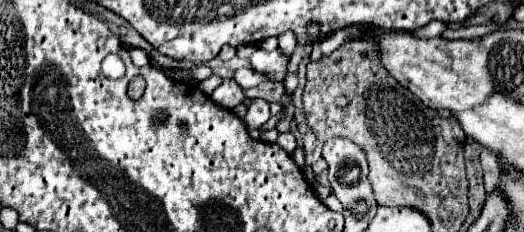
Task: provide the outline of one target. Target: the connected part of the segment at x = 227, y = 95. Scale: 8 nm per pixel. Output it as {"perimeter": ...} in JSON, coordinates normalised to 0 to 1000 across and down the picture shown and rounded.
{"perimeter":[[[429,341],[429,349],[403,401],[403,427],[406,427],[406,444],[414,444],[414,453],[426,461],[426,470],[445,470],[445,461],[452,461],[456,444],[468,435],[468,401],[464,401],[464,384],[460,384],[448,349]]]}

